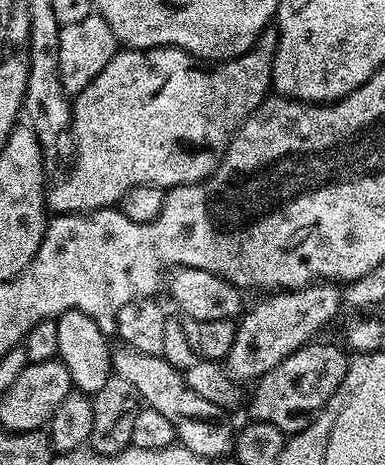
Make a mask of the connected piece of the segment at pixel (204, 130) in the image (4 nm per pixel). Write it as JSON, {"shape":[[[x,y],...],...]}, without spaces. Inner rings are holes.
{"shape":[[[270,24],[260,33],[256,43],[245,54],[227,60],[216,60],[211,64],[205,64],[195,54],[189,54],[187,50],[178,50],[175,46],[155,46],[152,50],[117,49],[116,54],[110,60],[110,64],[106,64],[106,68],[102,68],[102,72],[98,72],[98,76],[94,76],[94,80],[90,80],[90,84],[86,84],[86,88],[82,88],[82,92],[75,95],[74,101],[71,103],[72,125],[70,129],[76,163],[73,164],[72,171],[65,178],[60,178],[53,186],[51,183],[47,187],[47,209],[56,214],[83,214],[89,210],[106,210],[115,207],[120,198],[135,186],[171,188],[203,182],[204,179],[210,178],[218,168],[220,161],[223,160],[224,152],[228,149],[228,145],[232,143],[232,137],[236,135],[236,131],[263,104],[264,99],[269,97],[272,90],[272,65],[274,64],[279,39],[279,30],[276,29],[275,25]]]}

